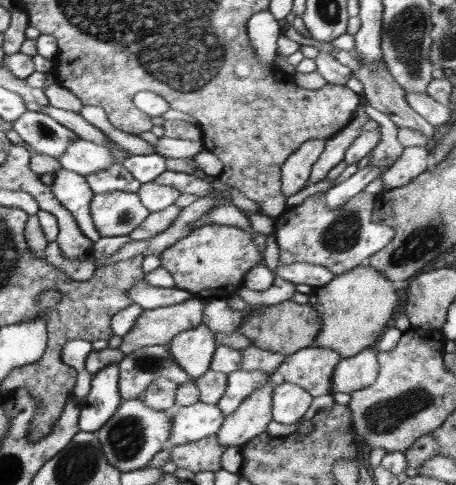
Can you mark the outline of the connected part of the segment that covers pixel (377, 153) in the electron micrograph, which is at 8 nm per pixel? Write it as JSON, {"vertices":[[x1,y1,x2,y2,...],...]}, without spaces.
{"vertices":[[366,102,364,107,369,119,379,123,378,130,381,133,381,140,371,152,369,166,387,171,404,154,404,146,398,139,398,126,389,120,389,116,385,116,380,110,373,108,369,102]]}

